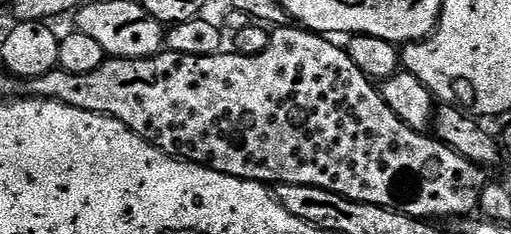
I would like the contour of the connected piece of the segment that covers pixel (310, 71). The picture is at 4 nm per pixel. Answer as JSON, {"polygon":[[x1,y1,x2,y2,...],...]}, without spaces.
{"polygon":[[280,26,272,32,270,46,262,50,262,54,243,56,234,50,221,50,213,56,195,56,194,54,178,54,162,50,157,56,147,56,137,60,117,60,106,58,98,70,90,70,90,74,70,74,59,70,50,74,42,74,36,80,27,81,27,95,38,100,57,100,66,106,74,106,87,112,102,112,120,120,130,131,138,134,148,144,162,150,168,156,188,161,189,164,200,164,203,168,214,170,218,174,237,176,243,180,256,180,260,184,275,186,277,184,305,184,318,186,331,192,342,194,351,200,377,204,383,208,392,208,395,212,404,212,407,216,421,218,451,218,453,216,471,217,480,207,480,199,484,189,489,187,489,173,479,164,471,164,465,156,450,150,435,135,415,132,390,106,380,97,379,87,354,66,347,51,336,44,331,44,327,35,309,32,299,26]]}

